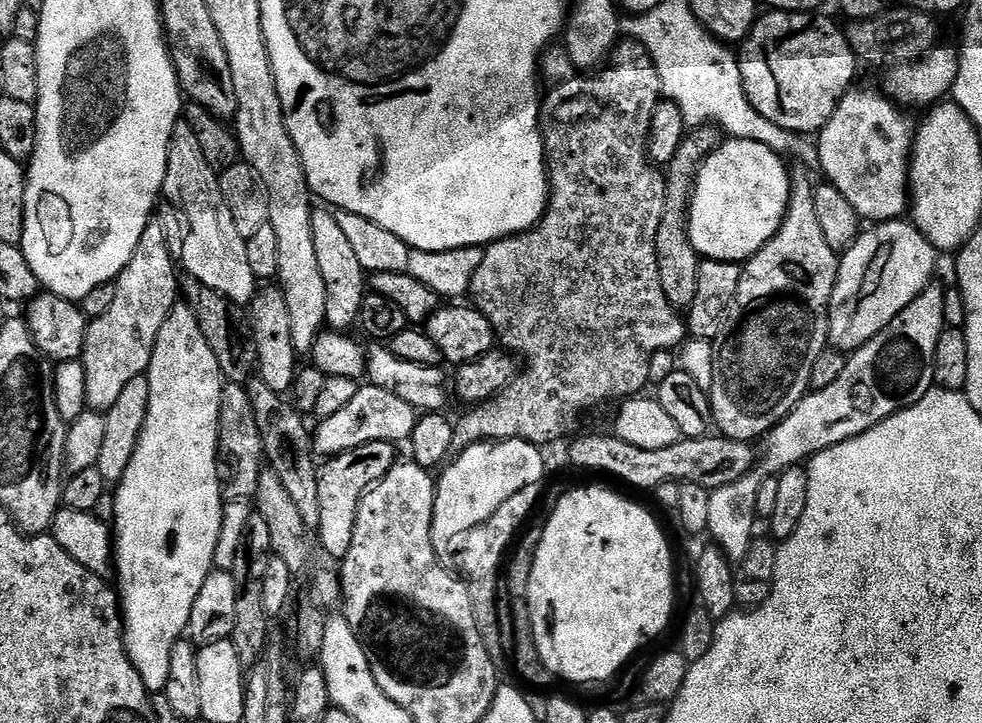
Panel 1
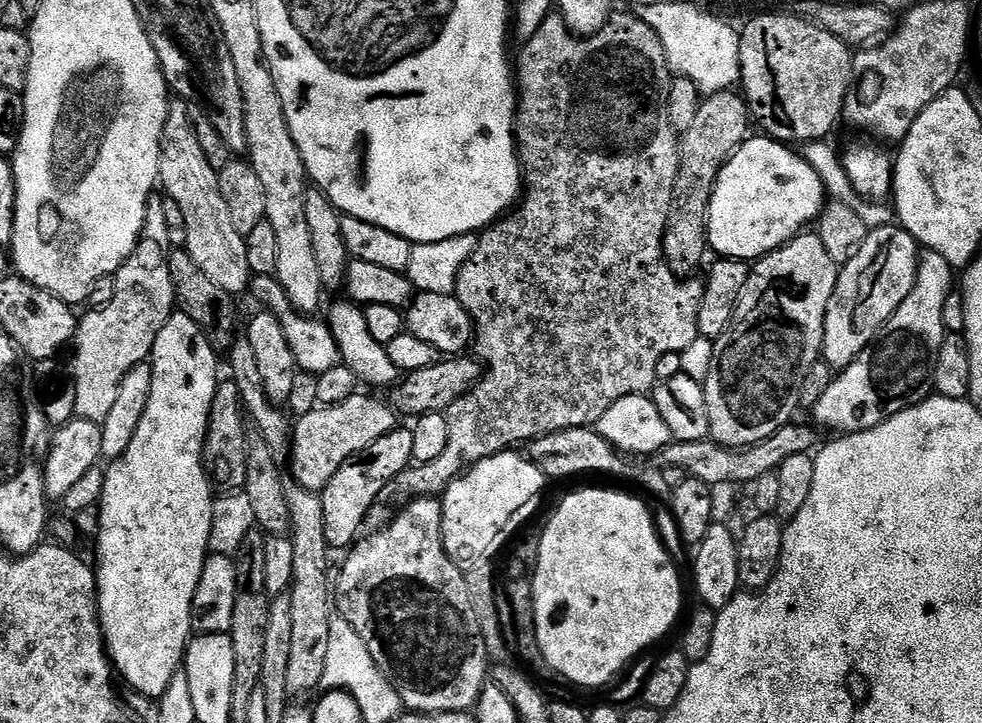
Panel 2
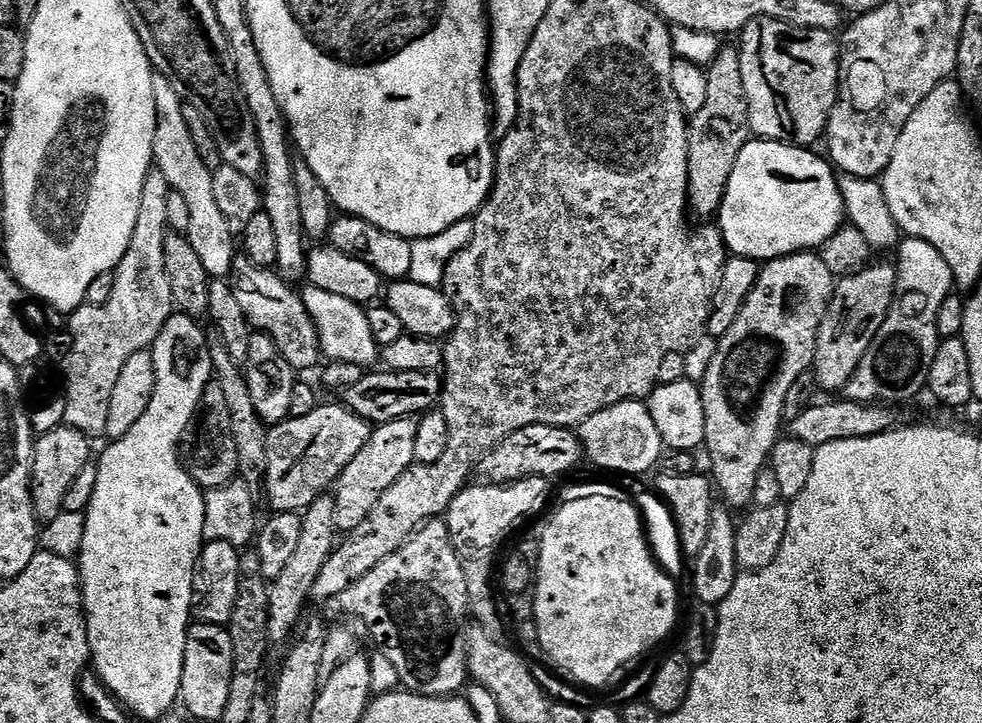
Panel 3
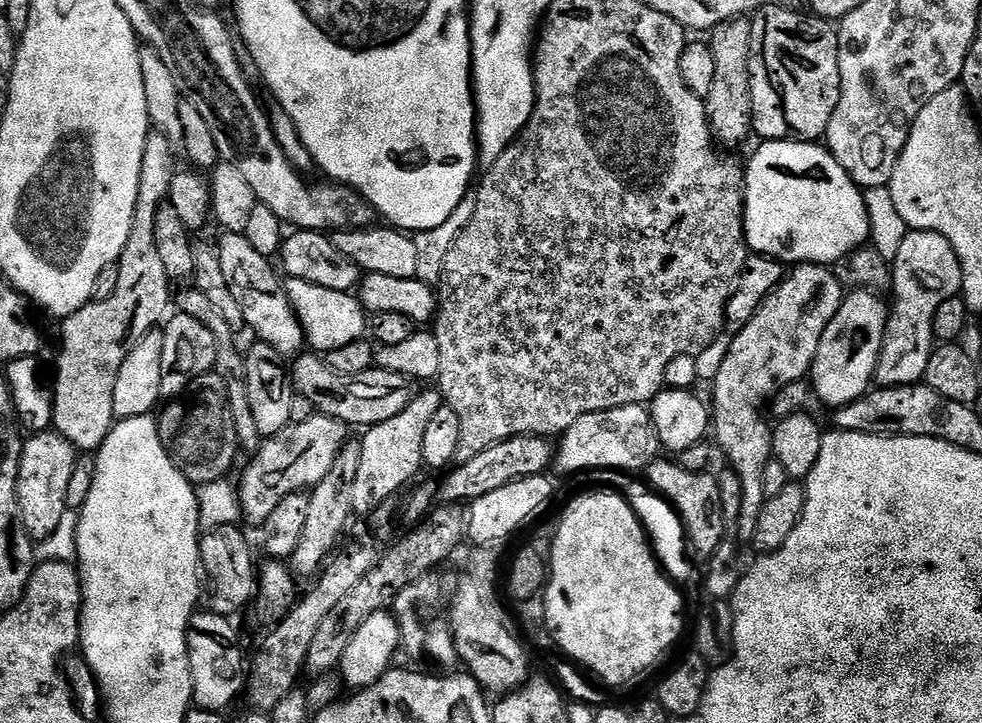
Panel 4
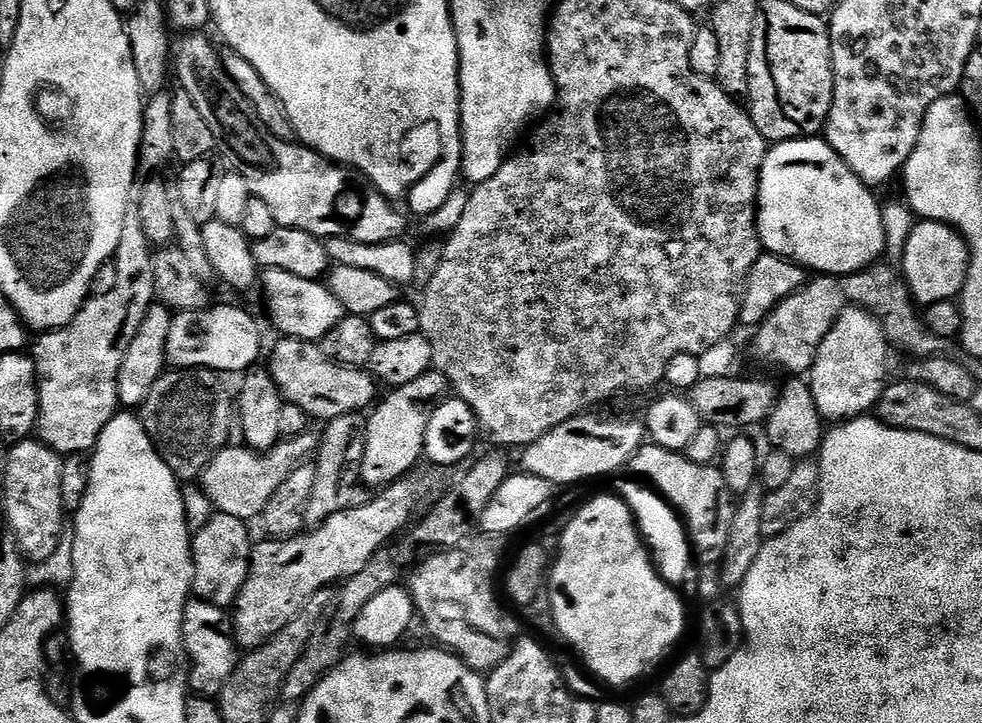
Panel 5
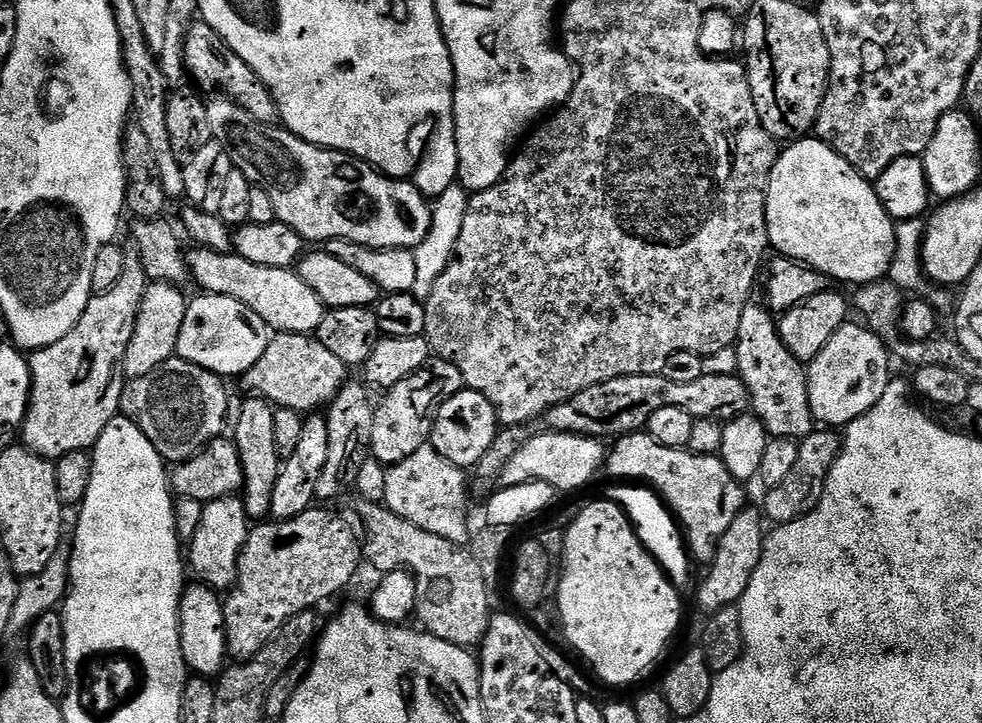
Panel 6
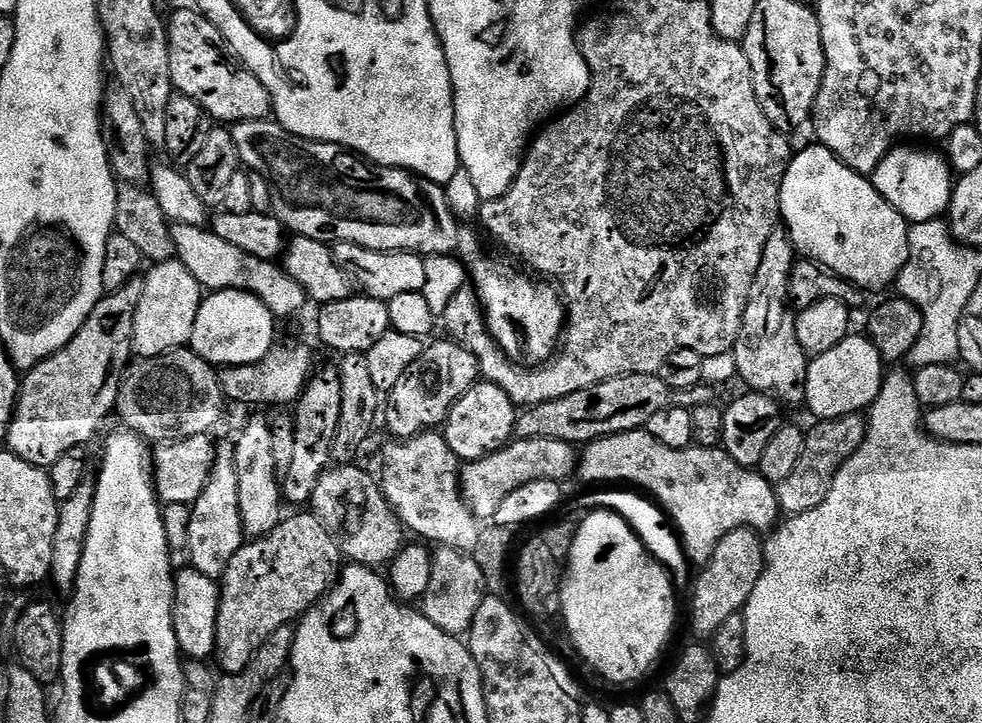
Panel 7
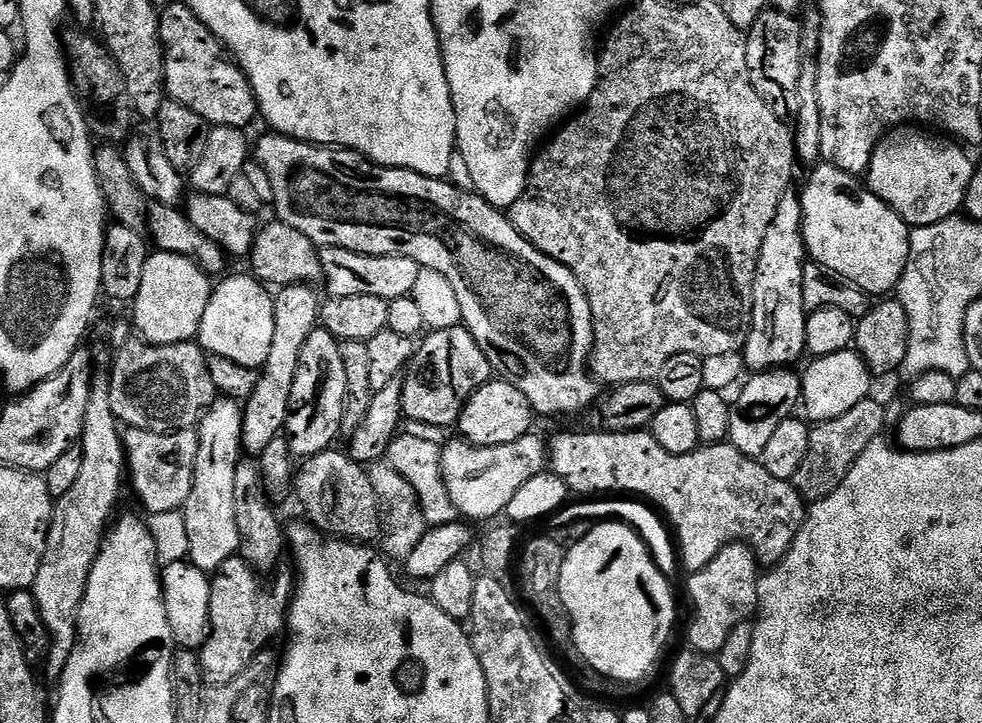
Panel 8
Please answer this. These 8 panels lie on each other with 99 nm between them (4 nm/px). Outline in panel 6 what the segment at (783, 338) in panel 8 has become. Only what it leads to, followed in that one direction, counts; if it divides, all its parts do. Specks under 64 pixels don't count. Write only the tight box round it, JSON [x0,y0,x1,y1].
[734,303,814,442]

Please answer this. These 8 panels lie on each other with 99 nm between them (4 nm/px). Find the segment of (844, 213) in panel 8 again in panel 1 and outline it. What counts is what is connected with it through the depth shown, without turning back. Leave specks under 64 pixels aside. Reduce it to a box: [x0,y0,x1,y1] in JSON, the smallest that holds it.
[686,139,792,262]

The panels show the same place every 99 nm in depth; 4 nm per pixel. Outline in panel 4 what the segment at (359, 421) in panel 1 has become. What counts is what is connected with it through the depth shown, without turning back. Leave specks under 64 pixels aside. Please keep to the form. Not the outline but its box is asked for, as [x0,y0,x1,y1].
[238,414,350,526]

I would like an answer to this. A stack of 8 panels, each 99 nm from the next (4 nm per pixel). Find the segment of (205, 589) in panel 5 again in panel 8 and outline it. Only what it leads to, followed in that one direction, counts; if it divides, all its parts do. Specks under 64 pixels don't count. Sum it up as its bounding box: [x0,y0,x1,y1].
[182,398,242,573]

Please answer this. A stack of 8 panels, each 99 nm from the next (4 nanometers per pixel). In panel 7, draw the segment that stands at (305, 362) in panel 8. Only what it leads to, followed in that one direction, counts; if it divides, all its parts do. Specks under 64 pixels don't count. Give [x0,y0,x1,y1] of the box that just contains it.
[282,368,342,505]

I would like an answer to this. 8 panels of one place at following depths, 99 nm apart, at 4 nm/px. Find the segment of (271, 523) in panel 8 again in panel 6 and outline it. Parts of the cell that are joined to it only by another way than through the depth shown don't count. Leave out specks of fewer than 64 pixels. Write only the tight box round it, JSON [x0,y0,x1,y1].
[234,395,282,522]

